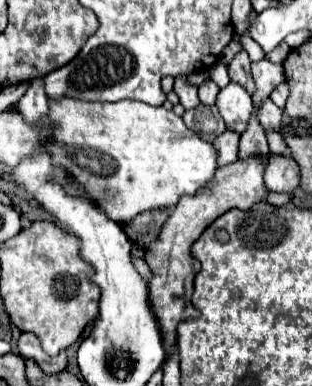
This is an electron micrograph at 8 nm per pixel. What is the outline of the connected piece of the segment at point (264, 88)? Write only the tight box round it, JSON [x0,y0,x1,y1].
[251,61,285,107]

